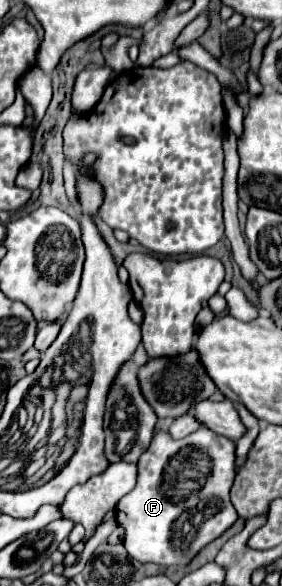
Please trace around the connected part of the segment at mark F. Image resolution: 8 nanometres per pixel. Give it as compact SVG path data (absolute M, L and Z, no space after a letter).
M201 426L183 440L171 440L163 430L153 436L137 464L137 486L117 504L117 522L125 528L129 558L163 566L189 564L203 546L237 520L229 500L235 478L235 444L229 438Z

